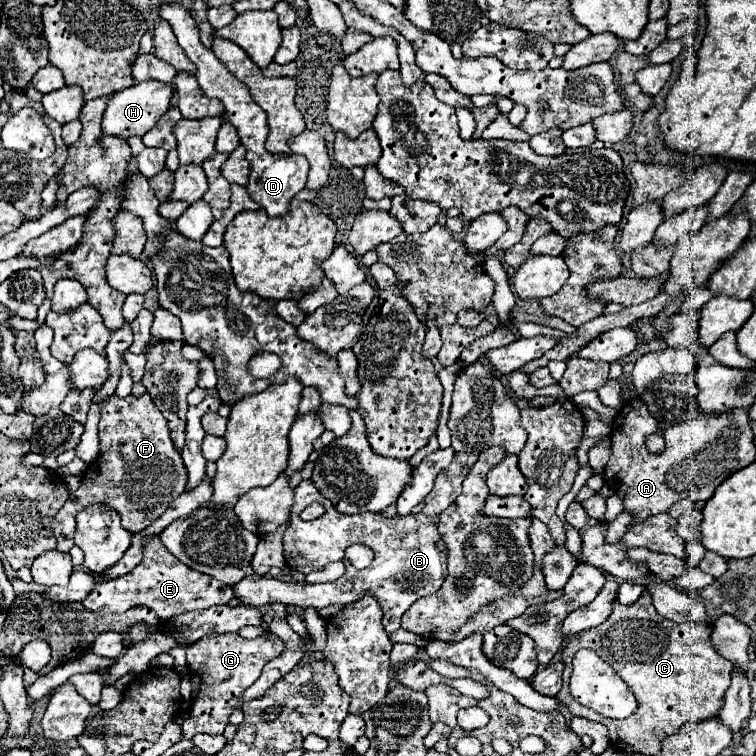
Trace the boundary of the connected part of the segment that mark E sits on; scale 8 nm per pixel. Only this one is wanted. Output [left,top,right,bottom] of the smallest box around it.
[84,537,234,619]

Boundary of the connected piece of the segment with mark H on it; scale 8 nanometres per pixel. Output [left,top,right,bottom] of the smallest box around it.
[102,81,172,139]

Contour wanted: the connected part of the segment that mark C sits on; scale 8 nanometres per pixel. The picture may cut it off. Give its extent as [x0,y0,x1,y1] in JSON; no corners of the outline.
[562,591,734,755]

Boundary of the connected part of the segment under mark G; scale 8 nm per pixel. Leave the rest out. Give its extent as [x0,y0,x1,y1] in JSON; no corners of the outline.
[182,633,284,739]

